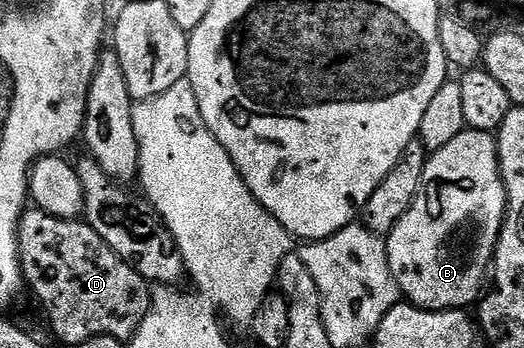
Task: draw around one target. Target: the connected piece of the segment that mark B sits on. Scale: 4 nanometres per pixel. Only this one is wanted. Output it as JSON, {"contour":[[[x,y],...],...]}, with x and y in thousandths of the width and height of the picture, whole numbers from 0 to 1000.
{"contour":[[[887,371],[861,414],[817,445],[792,586],[739,678],[742,756],[758,830],[805,891],[878,891],[920,853],[968,609],[968,552],[948,457],[948,399],[929,374]]]}

